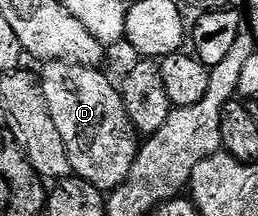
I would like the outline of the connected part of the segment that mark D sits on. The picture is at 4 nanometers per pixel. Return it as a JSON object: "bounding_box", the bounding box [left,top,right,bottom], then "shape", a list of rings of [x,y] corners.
{"bounding_box":[38,60,138,194],"shape":[[[49,60],[43,68],[44,73],[41,71],[38,76],[40,89],[46,98],[50,118],[54,118],[58,134],[62,134],[66,154],[70,154],[73,173],[79,179],[90,182],[90,186],[94,186],[98,191],[111,194],[114,189],[128,180],[130,166],[134,166],[134,158],[138,151],[138,133],[126,114],[126,106],[124,99],[120,97],[119,87],[115,83],[112,85],[100,73],[99,67],[87,68],[81,64],[71,64],[69,60]]]}

